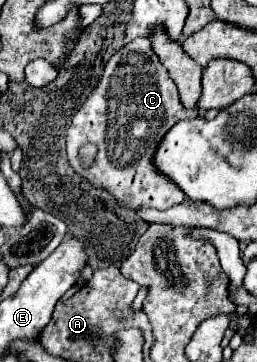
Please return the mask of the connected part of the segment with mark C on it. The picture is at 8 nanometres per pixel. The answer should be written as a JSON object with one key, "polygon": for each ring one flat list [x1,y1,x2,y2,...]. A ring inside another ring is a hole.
{"polygon":[[135,38,117,50,105,64,99,86,87,102,73,116,67,130,67,156,71,168,83,178,91,180,97,188,109,190,121,204,129,208,157,208,167,210,185,202,185,194,167,178,155,174,151,158,157,142,167,130,185,118,195,118,199,110,187,110,179,102,177,86,169,78,165,66,159,62,147,38],[85,144,97,146,97,156,91,166,83,166,79,150]]}

